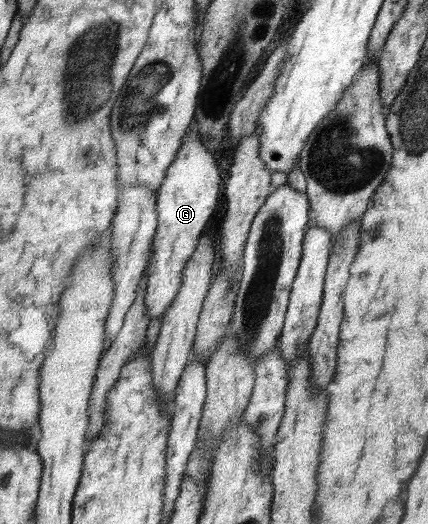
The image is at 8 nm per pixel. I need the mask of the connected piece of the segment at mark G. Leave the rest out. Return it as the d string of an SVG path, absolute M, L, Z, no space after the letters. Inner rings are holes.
M196 118L189 125L177 157L169 165L164 182L157 189L158 225L153 238L148 267L148 283L144 305L151 320L164 317L177 298L182 273L190 261L190 255L197 250L200 235L212 219L220 199L220 171L218 161L210 153L199 134Z

